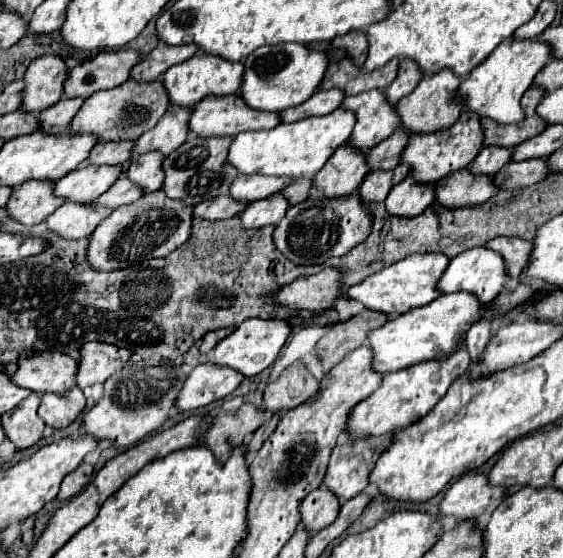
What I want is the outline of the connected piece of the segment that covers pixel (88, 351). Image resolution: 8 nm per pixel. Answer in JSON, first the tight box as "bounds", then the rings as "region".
{"bounds":[76,342,132,388],"region":[[[86,342],[80,346],[78,352],[80,352],[80,362],[78,362],[76,384],[80,388],[92,386],[96,382],[102,384],[114,372],[124,368],[132,356],[130,350],[104,342]]]}

